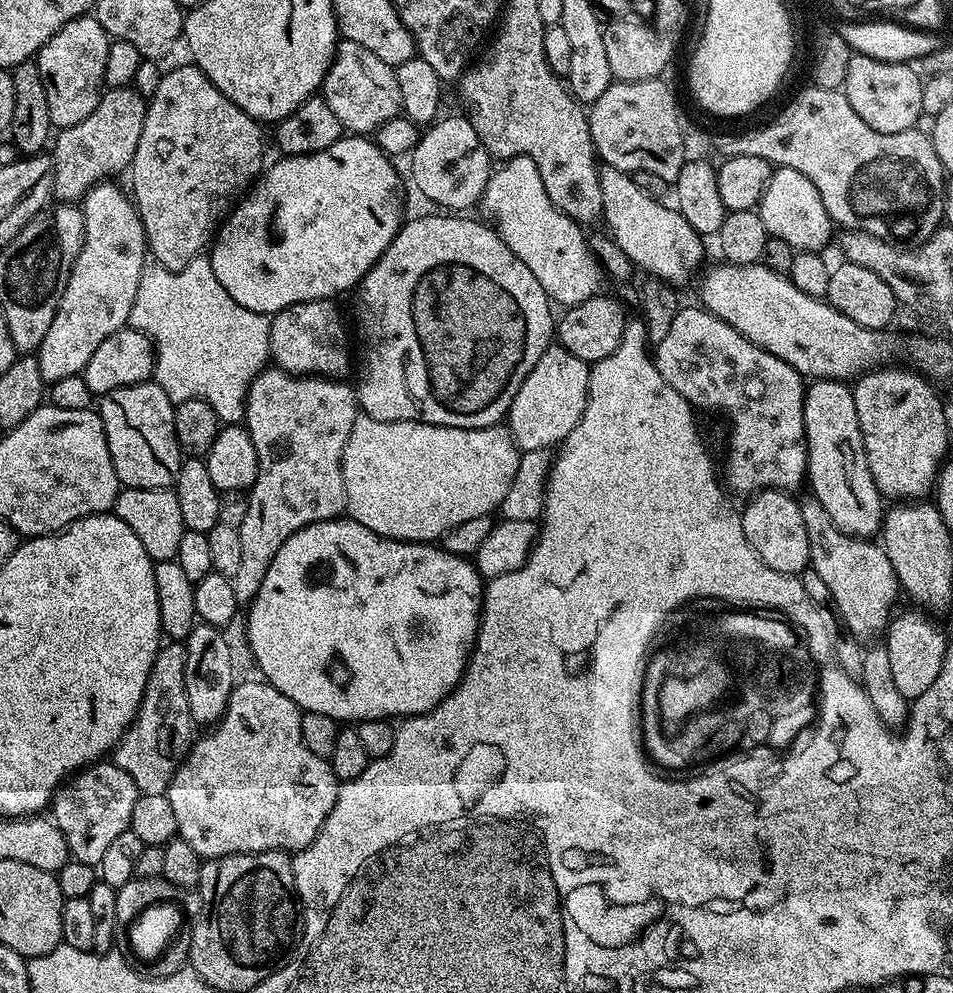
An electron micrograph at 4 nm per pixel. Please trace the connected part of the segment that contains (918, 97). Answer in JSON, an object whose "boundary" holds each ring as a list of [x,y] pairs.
{"boundary":[[[854,54],[842,85],[844,97],[854,106],[854,114],[882,134],[898,134],[917,127],[922,120],[922,86],[924,80],[911,63],[879,61]]]}

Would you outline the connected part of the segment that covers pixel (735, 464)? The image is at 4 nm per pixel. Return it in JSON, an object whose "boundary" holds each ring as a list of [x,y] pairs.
{"boundary":[[[703,306],[675,313],[666,338],[654,345],[658,374],[686,398],[693,409],[725,412],[732,433],[722,476],[729,489],[755,494],[763,488],[791,493],[808,475],[806,426],[804,425],[805,381],[782,358],[754,346],[734,326],[722,322]]]}

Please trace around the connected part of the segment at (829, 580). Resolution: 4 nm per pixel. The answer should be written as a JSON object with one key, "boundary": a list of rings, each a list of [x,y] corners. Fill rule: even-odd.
{"boundary":[[[815,498],[807,499],[800,500],[800,509],[802,510],[802,522],[806,522],[806,538],[810,538],[810,558],[808,559],[810,568],[817,571],[819,577],[829,587],[831,603],[833,605],[836,603],[836,612],[844,619],[845,626],[843,627],[855,635],[859,641],[871,641],[873,639],[871,636],[875,632],[883,633],[887,629],[890,613],[897,607],[895,606],[896,595],[899,597],[902,592],[894,566],[890,566],[890,558],[886,558],[884,549],[879,543],[838,530],[838,526],[830,522],[830,514],[822,510],[822,502],[818,502]]]}

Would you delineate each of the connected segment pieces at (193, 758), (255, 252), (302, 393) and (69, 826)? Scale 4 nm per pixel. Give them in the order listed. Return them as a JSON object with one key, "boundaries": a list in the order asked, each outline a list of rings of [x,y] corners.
{"boundaries":[[[[263,678],[255,679],[241,679],[233,688],[228,708],[223,716],[215,721],[214,727],[208,730],[213,730],[213,732],[206,733],[201,740],[199,737],[193,743],[188,755],[180,764],[180,769],[174,774],[166,793],[170,807],[174,809],[174,818],[178,818],[179,839],[190,842],[190,846],[194,846],[194,850],[204,860],[213,860],[219,856],[233,856],[239,852],[270,852],[273,850],[283,850],[289,854],[301,852],[306,846],[310,846],[310,842],[314,842],[314,838],[320,833],[320,828],[326,822],[330,810],[334,810],[334,802],[338,798],[340,784],[332,772],[331,763],[325,757],[314,754],[314,750],[310,750],[304,744],[302,738],[302,709],[290,698],[286,698],[286,694],[282,694],[282,690],[278,690],[267,680]]],[[[344,134],[341,135],[338,142],[334,142],[334,146],[326,146],[326,150],[321,152],[280,158],[280,161],[272,169],[269,167],[263,173],[259,183],[239,201],[238,206],[229,212],[227,220],[220,225],[210,245],[214,278],[218,278],[218,282],[222,282],[226,294],[230,294],[230,298],[234,298],[234,302],[238,302],[238,306],[246,306],[246,310],[265,314],[275,314],[284,308],[302,302],[336,298],[339,292],[350,291],[349,293],[351,293],[365,274],[372,269],[374,262],[378,262],[378,258],[382,258],[386,246],[390,246],[390,242],[400,231],[402,223],[402,217],[400,217],[400,180],[396,177],[396,168],[392,164],[395,163],[384,155],[383,150],[376,145],[375,139],[364,134]]],[[[275,366],[265,367],[263,372],[259,372],[254,378],[254,382],[248,391],[248,405],[244,407],[244,424],[248,429],[250,438],[254,442],[254,450],[258,454],[258,478],[252,483],[252,487],[246,493],[248,499],[248,509],[244,512],[244,517],[238,520],[240,537],[242,538],[242,559],[238,565],[238,574],[230,577],[234,586],[234,598],[238,598],[241,606],[251,605],[252,599],[258,594],[262,582],[266,578],[266,570],[270,570],[270,562],[274,562],[274,554],[282,550],[282,542],[290,538],[290,534],[298,534],[306,526],[310,526],[319,520],[334,520],[345,515],[348,507],[346,498],[346,486],[344,485],[344,475],[342,474],[342,454],[346,442],[350,438],[350,430],[354,426],[358,415],[358,401],[356,399],[356,389],[351,383],[340,378],[325,378],[322,376],[291,376],[289,372]]],[[[93,762],[57,788],[52,796],[50,819],[62,830],[69,853],[75,859],[98,866],[102,853],[114,843],[114,838],[131,829],[134,802],[141,794],[134,786],[134,778],[115,762]]]]}

